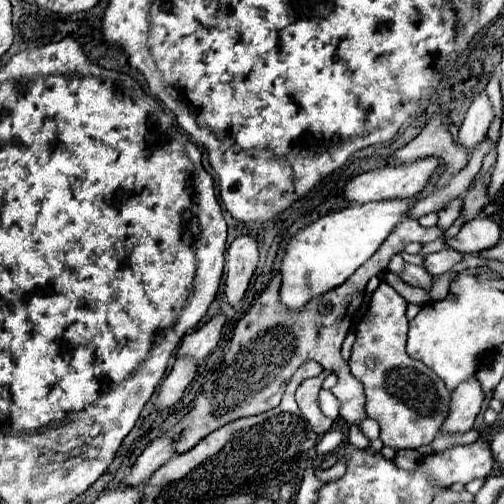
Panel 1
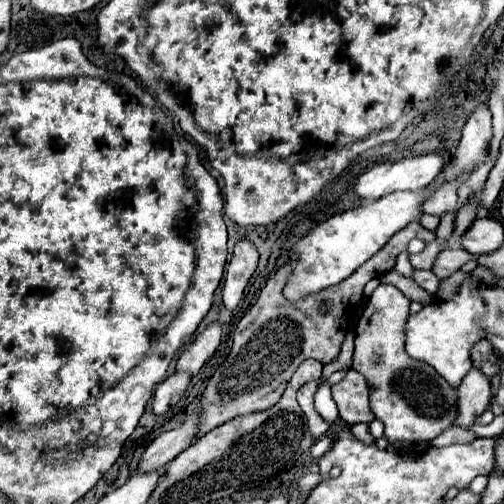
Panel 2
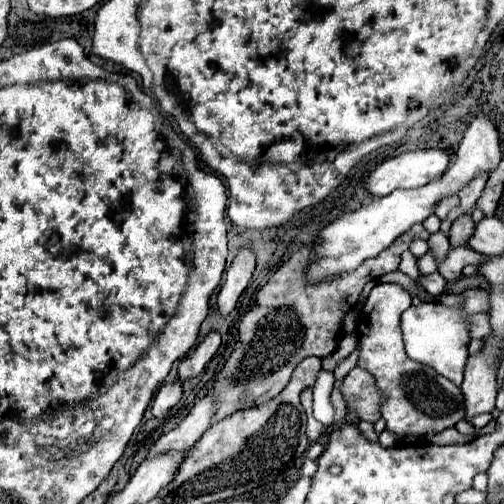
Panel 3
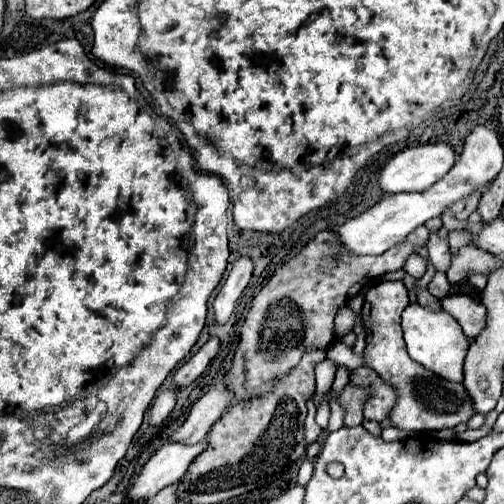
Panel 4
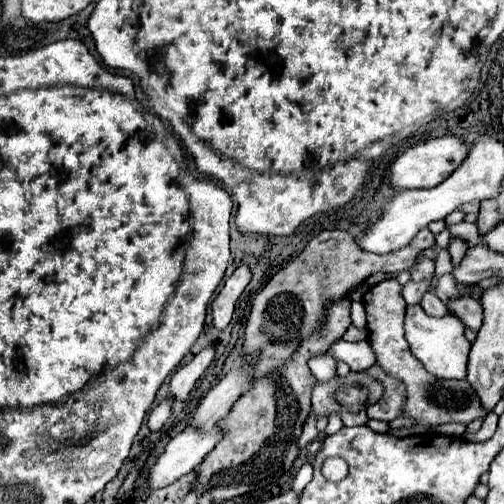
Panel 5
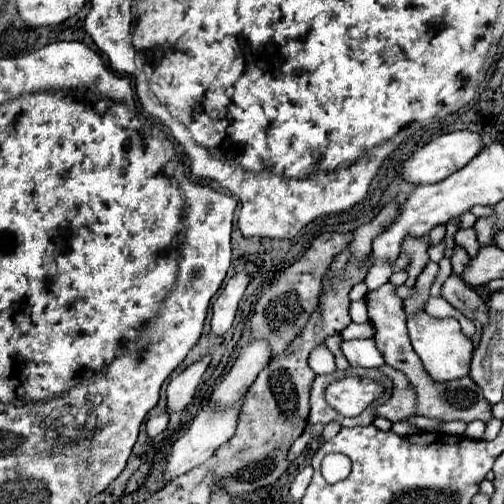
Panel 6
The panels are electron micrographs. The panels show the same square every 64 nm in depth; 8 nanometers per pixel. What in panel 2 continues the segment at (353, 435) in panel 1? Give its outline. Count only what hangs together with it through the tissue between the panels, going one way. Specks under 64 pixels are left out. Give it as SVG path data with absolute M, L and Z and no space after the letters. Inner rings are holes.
M354 424L350 430L352 430L354 438L356 438L356 440L360 440L362 444L374 444L374 438L370 436L370 432L368 432L368 426L366 426L366 424Z

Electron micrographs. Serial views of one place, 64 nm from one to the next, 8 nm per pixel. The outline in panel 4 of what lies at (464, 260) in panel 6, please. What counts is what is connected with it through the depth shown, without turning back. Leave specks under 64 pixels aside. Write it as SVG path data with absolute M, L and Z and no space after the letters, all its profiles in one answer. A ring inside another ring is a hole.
M470 228L452 230L452 232L448 234L450 252L452 252L452 254L456 254L456 252L458 252L458 248L462 248L462 246L466 246L466 244L472 244L472 240L474 240L474 234L472 234L472 230L470 230Z

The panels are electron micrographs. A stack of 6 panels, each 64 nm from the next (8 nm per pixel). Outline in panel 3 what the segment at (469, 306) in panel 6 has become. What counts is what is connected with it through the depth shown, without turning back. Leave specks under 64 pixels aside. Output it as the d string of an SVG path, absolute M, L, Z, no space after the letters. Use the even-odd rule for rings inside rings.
M434 272L434 274L428 274L428 276L420 276L418 278L418 284L428 292L428 294L432 294L434 298L438 298L440 294L444 294L446 292L446 280L438 274L438 272Z

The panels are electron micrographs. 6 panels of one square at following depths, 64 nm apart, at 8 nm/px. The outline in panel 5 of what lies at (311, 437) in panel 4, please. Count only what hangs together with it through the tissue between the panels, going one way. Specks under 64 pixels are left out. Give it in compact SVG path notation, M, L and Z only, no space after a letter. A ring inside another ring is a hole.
M310 414L310 416L308 416L308 420L306 420L306 424L304 424L304 432L302 432L300 440L298 440L298 446L300 446L300 448L304 448L304 446L306 446L306 444L310 444L316 436L318 436L316 418L314 418L314 414Z

